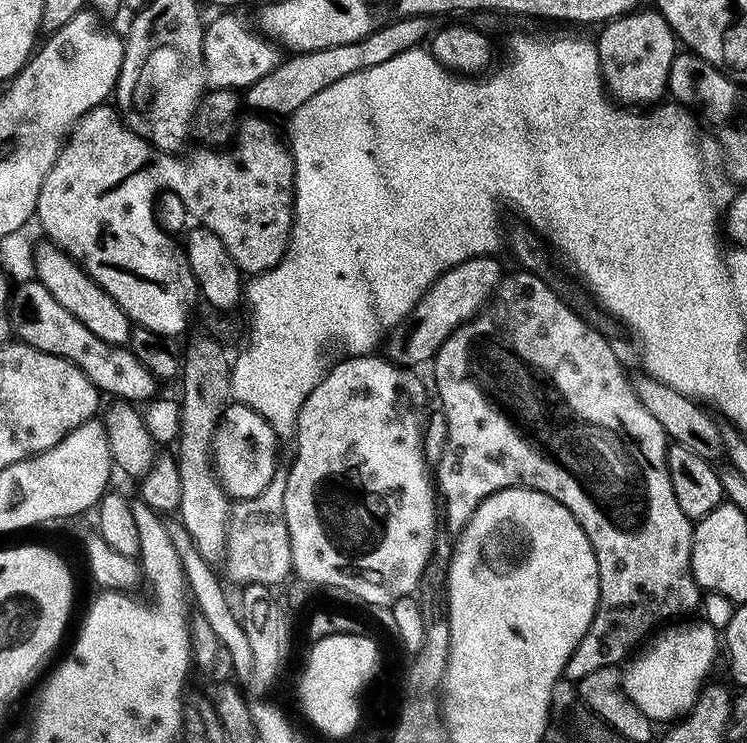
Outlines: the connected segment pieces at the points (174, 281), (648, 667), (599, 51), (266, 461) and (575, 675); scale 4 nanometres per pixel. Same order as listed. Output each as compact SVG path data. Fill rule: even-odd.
M108 106L92 109L76 126L64 147L60 149L54 166L50 166L50 170L42 182L42 190L38 194L35 219L40 220L41 230L48 235L45 237L57 248L62 249L71 260L76 261L87 272L90 279L98 282L98 286L102 286L102 290L106 290L106 294L110 294L110 298L114 298L114 302L118 302L118 306L122 306L122 310L128 315L128 319L132 321L133 325L146 330L154 330L160 336L176 338L179 332L184 332L188 328L188 319L192 316L192 295L195 297L198 289L183 247L177 241L175 244L172 241L175 239L169 233L161 231L158 222L152 218L152 204L156 200L156 195L163 191L178 193L186 202L189 217L199 227L214 230L214 234L218 234L218 238L222 238L222 246L226 246L230 258L234 258L241 273L259 274L268 268L273 268L283 258L284 251L288 249L288 235L292 232L292 201L296 190L296 171L292 165L292 153L289 145L285 141L283 144L278 137L271 136L268 132L256 132L253 136L246 137L233 150L232 156L227 156L224 152L211 152L208 148L200 148L197 152L192 152L188 157L184 157L184 154L164 152L163 149L157 148L151 139L141 136L134 129L120 124L119 118L108 109Z
M688 618L683 622L661 627L623 665L622 687L624 693L639 706L642 714L646 714L648 719L653 722L659 722L659 720L672 722L683 717L696 705L696 699L700 697L701 691L709 679L709 677L707 678L708 671L712 668L716 648L718 652L718 632L717 629L715 632L706 621L692 619L696 618Z
M635 10L615 20L610 20L599 29L600 37L595 37L594 47L600 63L600 72L604 75L604 86L621 105L624 106L656 106L660 100L669 95L668 75L678 51L678 41L672 28L655 10Z
M229 403L224 416L216 427L216 437L212 443L212 463L221 486L233 501L254 499L261 494L278 469L276 463L276 432L254 410L244 404Z
M532 270L516 271L520 272L512 272L509 276L507 273L501 279L494 295L480 309L480 313L474 319L468 320L461 328L454 330L454 334L450 334L446 345L446 353L448 352L448 405L444 408L444 420L448 423L448 441L444 444L440 465L437 468L435 465L434 476L438 481L442 516L443 519L444 516L448 519L448 528L452 534L459 533L460 529L466 526L470 514L484 499L490 494L500 492L503 488L533 488L562 502L562 506L566 506L566 510L570 510L570 514L574 514L578 526L582 526L582 530L594 550L594 558L598 564L598 578L600 579L600 601L596 607L594 618L590 622L582 642L578 642L570 662L564 667L564 676L567 679L583 682L587 676L593 676L595 672L612 670L623 665L633 655L637 645L665 622L672 622L677 618L684 618L695 613L692 611L695 610L700 596L702 597L702 589L692 579L691 572L694 524L686 514L682 514L682 506L678 506L678 502L674 498L674 490L668 473L668 449L670 447L668 436L662 430L662 425L654 419L654 414L650 414L650 410L646 410L646 406L642 406L642 402L638 402L635 387L630 380L628 382L624 377L620 360L616 357L615 350L608 345L607 338L598 329L591 328L540 277L540 274Z

